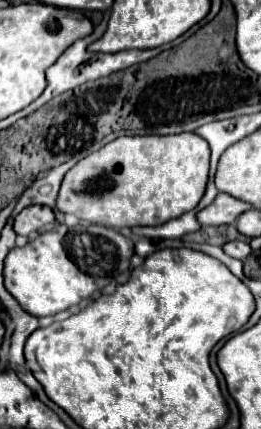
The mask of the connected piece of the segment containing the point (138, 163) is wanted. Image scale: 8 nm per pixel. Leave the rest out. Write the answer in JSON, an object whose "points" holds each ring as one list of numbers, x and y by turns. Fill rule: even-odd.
{"points":[[197,133,117,137,63,177,57,209,105,227,163,225,197,207,207,179,209,149]]}

